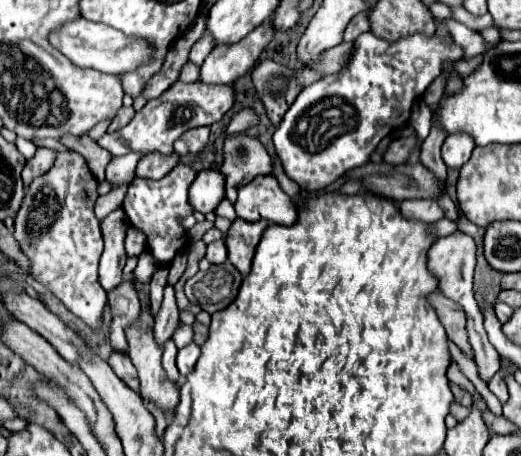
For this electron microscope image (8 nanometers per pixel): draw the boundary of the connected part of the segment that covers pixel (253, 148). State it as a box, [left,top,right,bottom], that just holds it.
[220,136,272,204]

